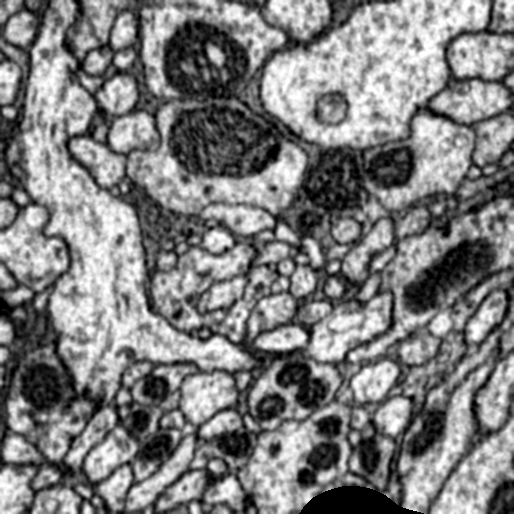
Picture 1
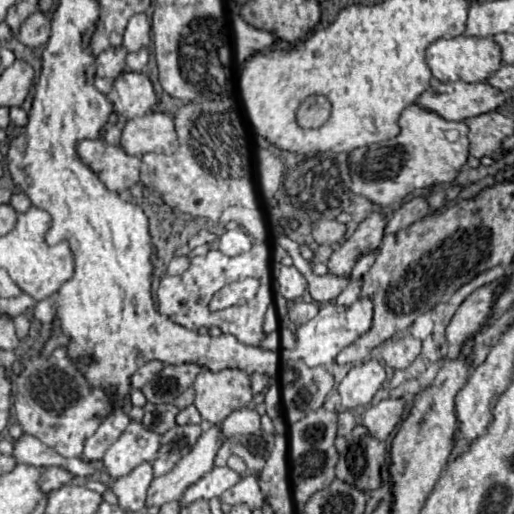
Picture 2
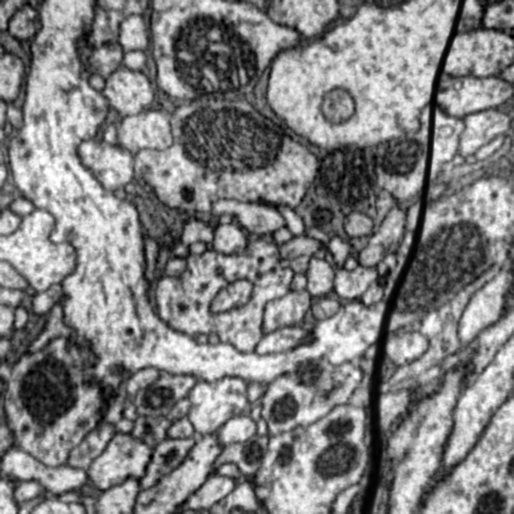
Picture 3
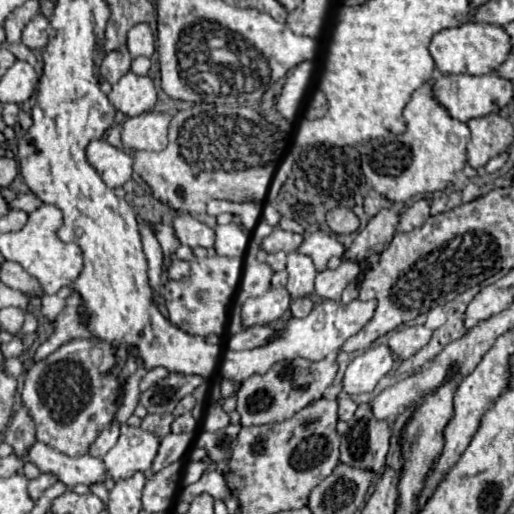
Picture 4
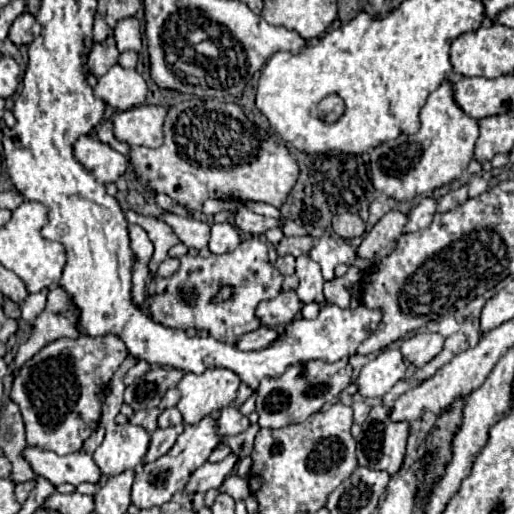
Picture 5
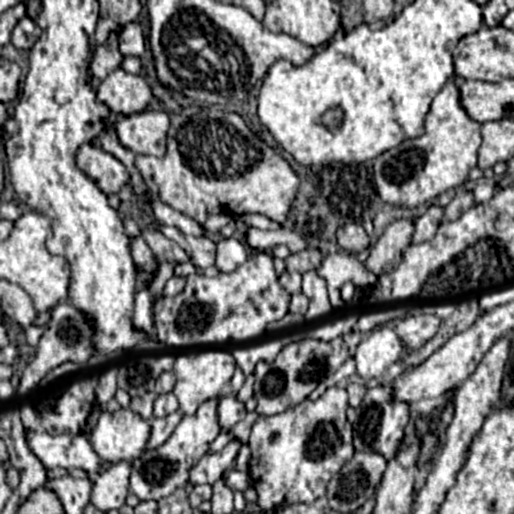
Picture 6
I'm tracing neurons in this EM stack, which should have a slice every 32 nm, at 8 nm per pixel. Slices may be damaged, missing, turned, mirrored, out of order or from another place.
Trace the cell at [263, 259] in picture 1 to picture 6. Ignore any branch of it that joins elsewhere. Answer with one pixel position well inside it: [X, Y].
[311, 259]

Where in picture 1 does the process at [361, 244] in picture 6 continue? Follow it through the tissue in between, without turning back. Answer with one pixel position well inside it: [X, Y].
[346, 231]

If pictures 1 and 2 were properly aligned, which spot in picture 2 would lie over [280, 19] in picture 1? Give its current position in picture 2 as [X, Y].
[263, 20]

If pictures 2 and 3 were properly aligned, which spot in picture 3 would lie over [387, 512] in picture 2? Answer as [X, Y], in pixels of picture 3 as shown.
[380, 509]

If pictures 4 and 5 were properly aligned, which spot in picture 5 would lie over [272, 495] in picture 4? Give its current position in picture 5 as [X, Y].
[289, 497]

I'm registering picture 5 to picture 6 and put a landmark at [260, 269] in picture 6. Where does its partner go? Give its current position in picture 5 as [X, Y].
[255, 251]

